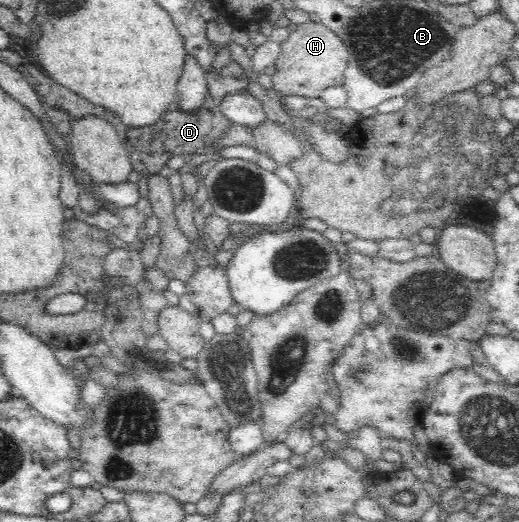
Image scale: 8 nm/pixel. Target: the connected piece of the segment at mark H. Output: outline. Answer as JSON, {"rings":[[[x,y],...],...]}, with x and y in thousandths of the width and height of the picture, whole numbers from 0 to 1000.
{"rings":[[[607,38],[576,46],[574,56],[539,84],[541,103],[524,144],[524,170],[547,184],[586,184],[617,188],[634,165],[661,163],[663,142],[671,128],[671,96],[663,80],[640,57]]]}

